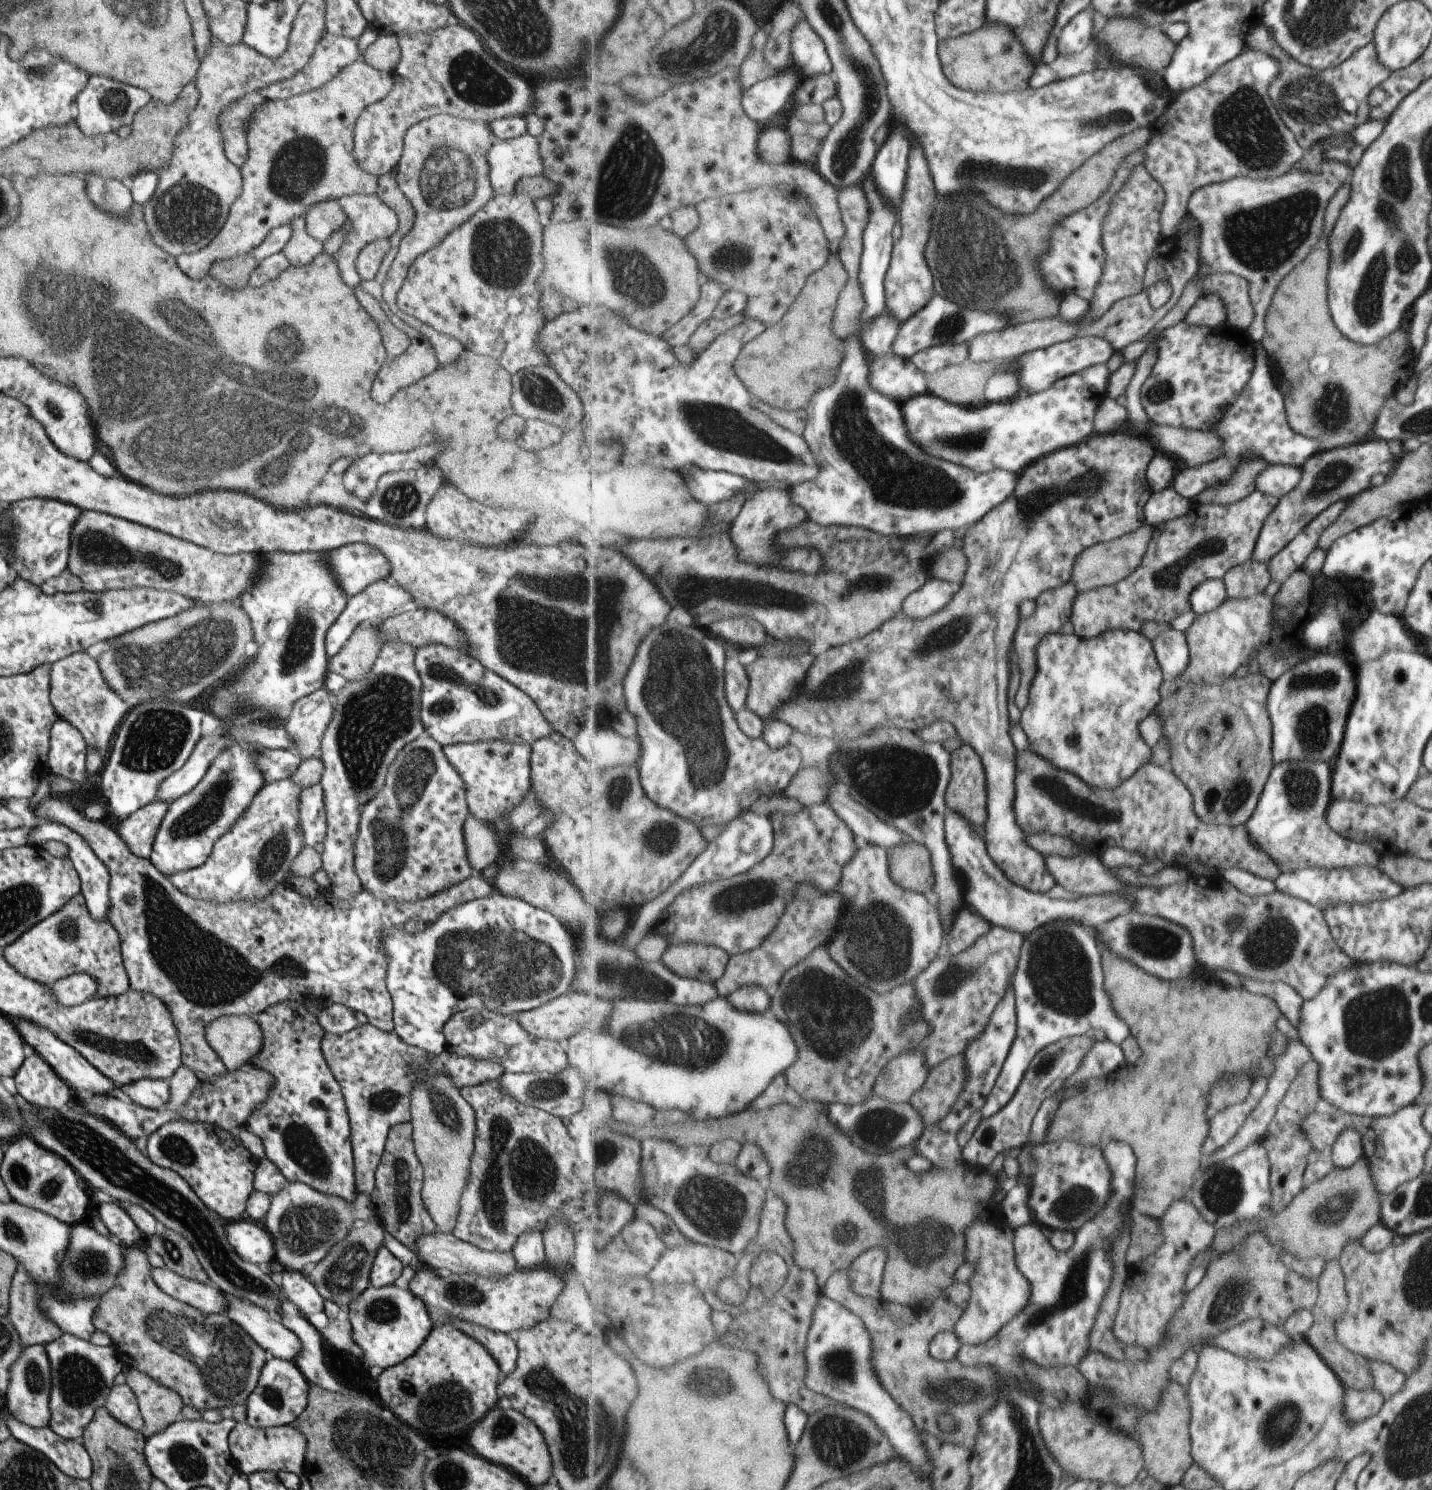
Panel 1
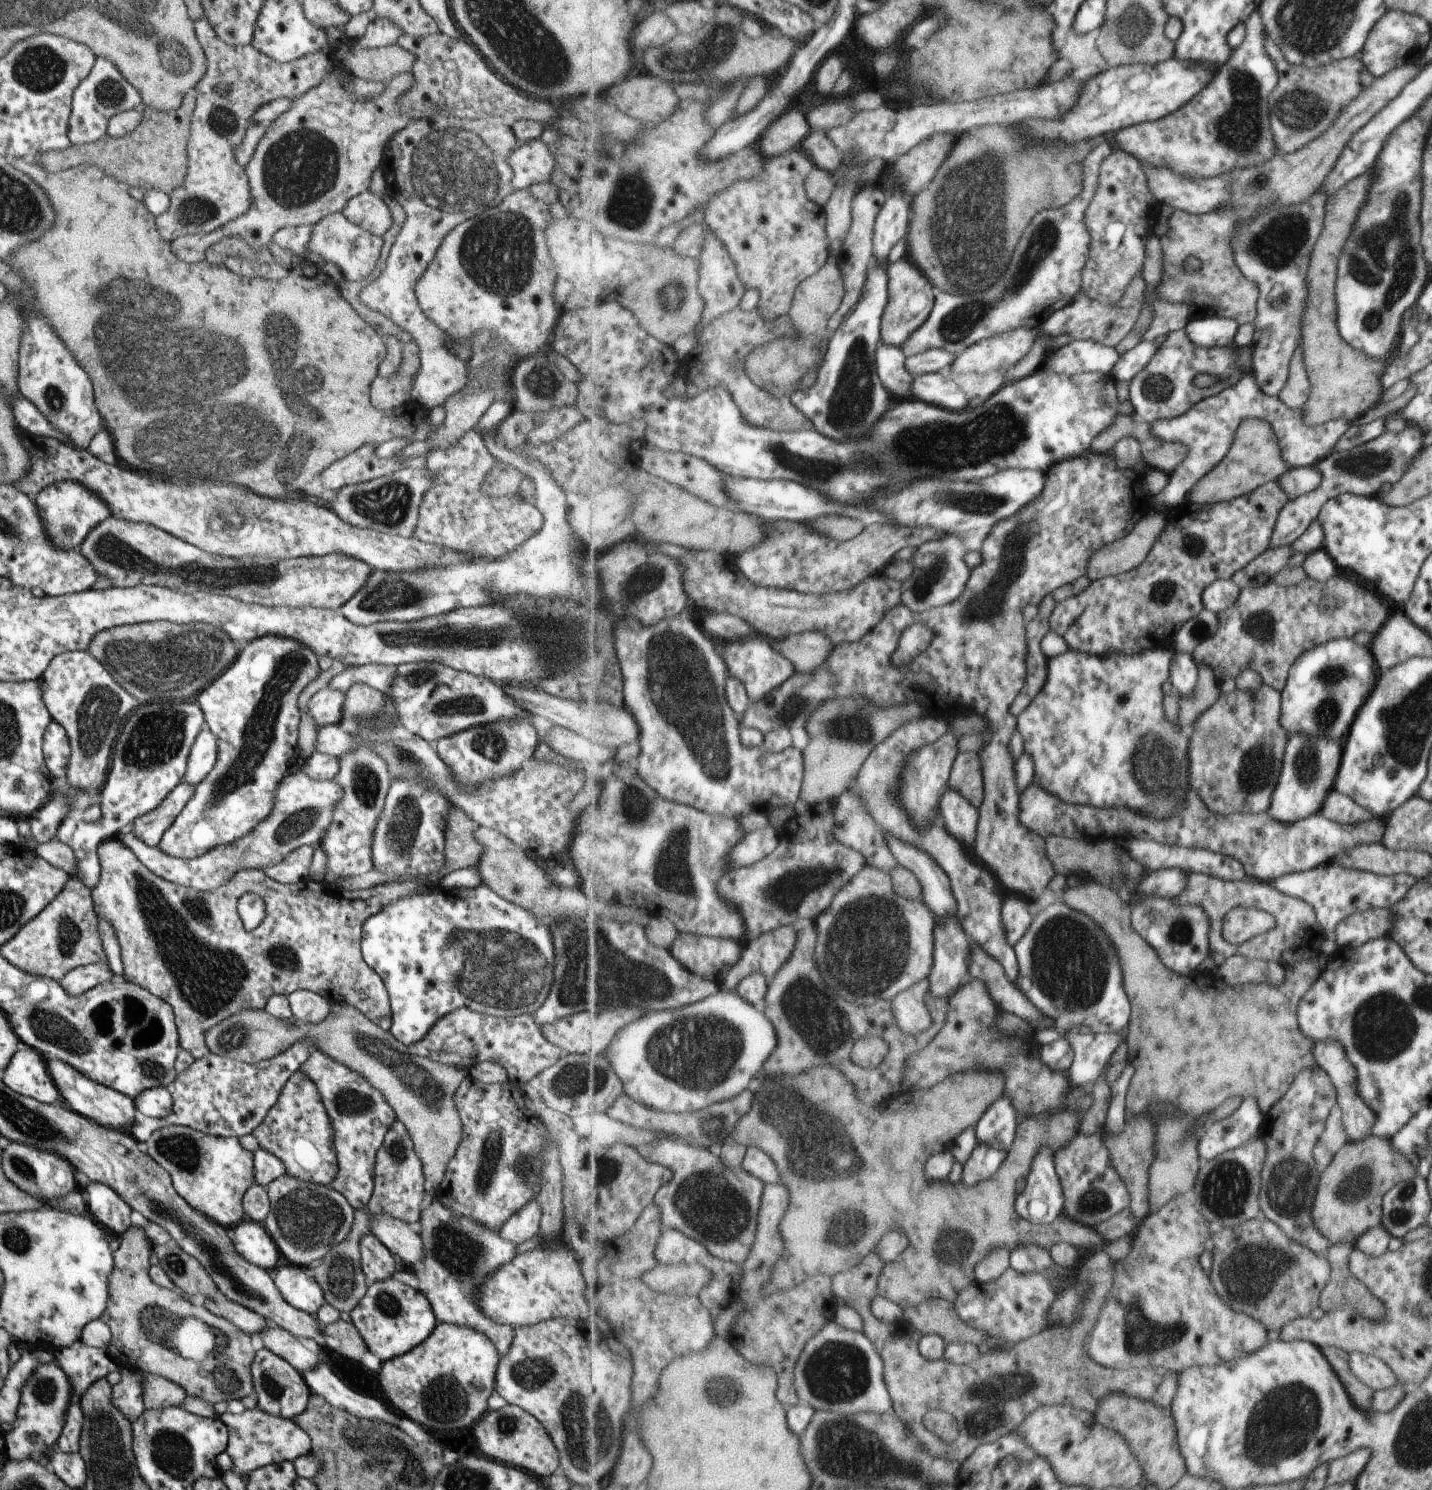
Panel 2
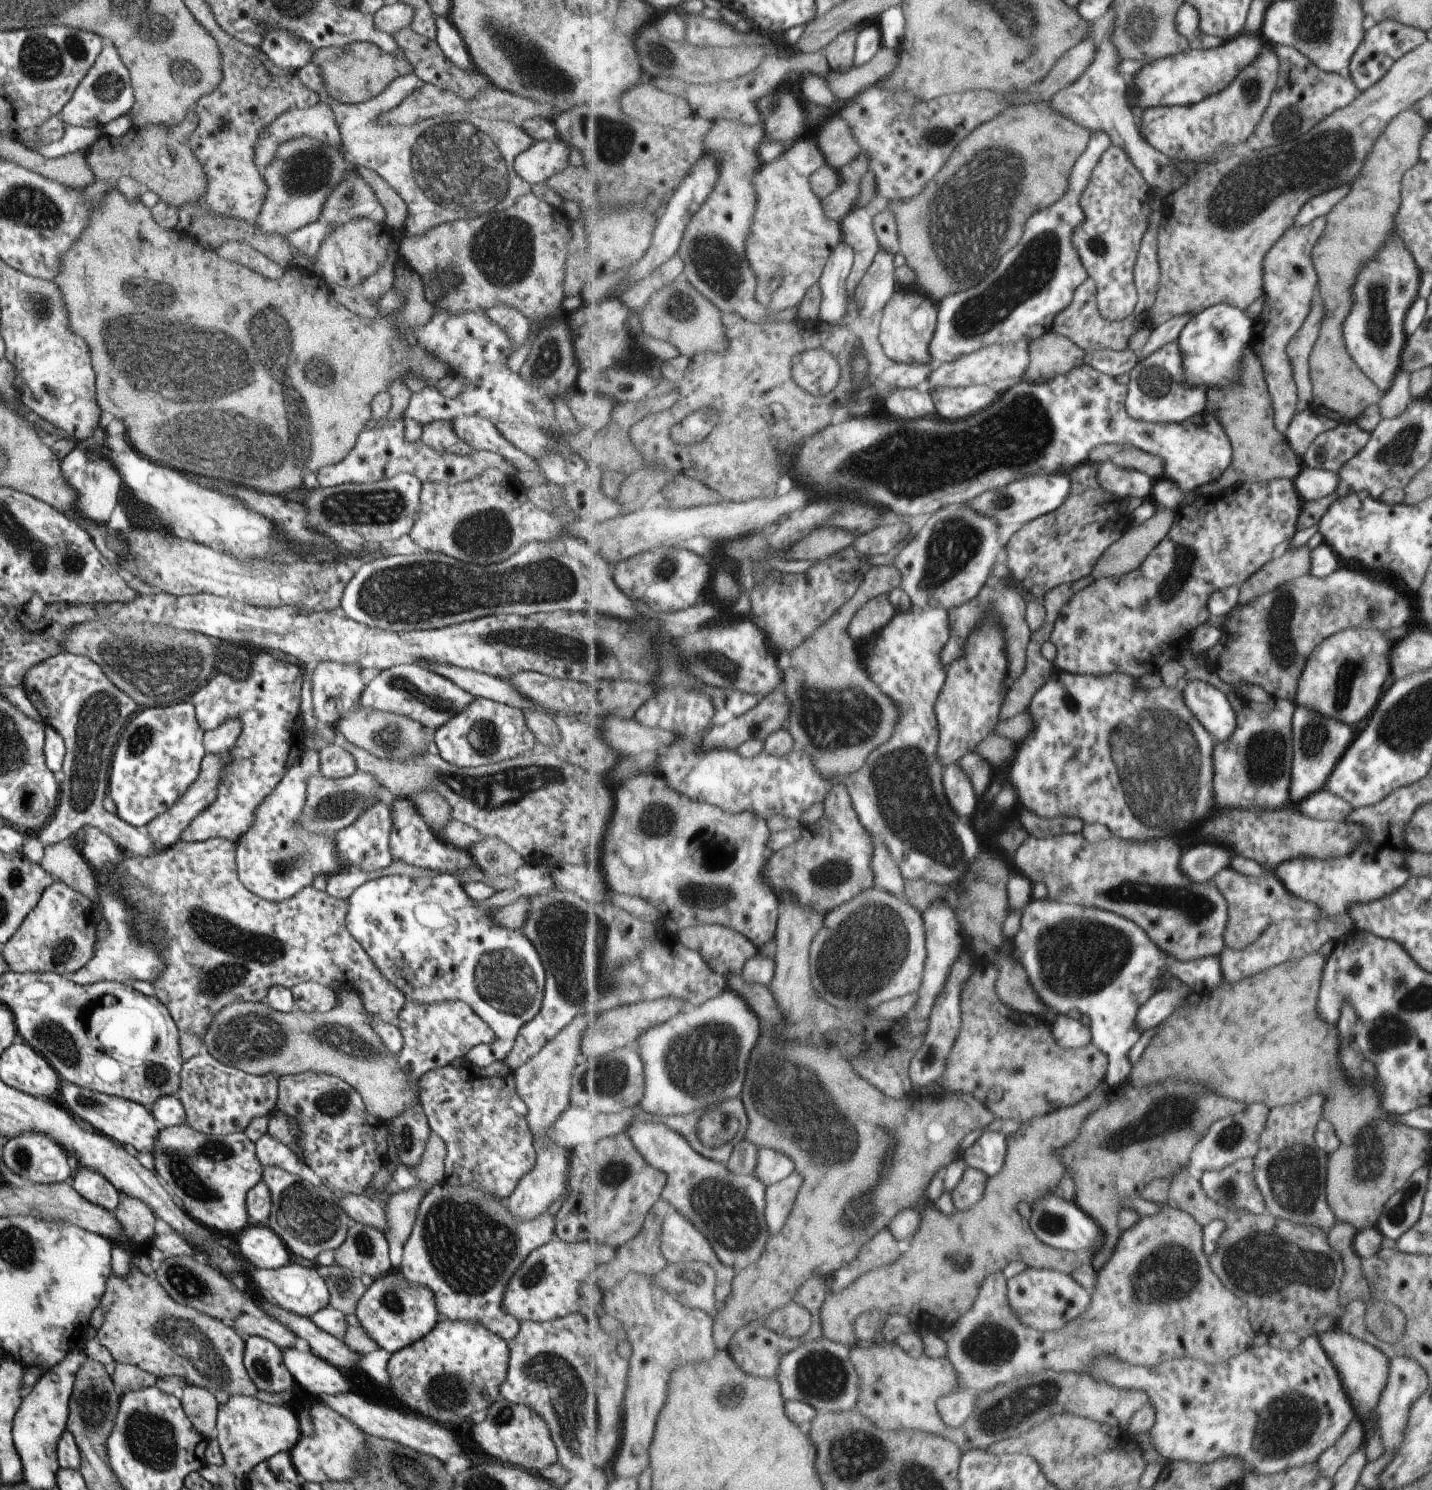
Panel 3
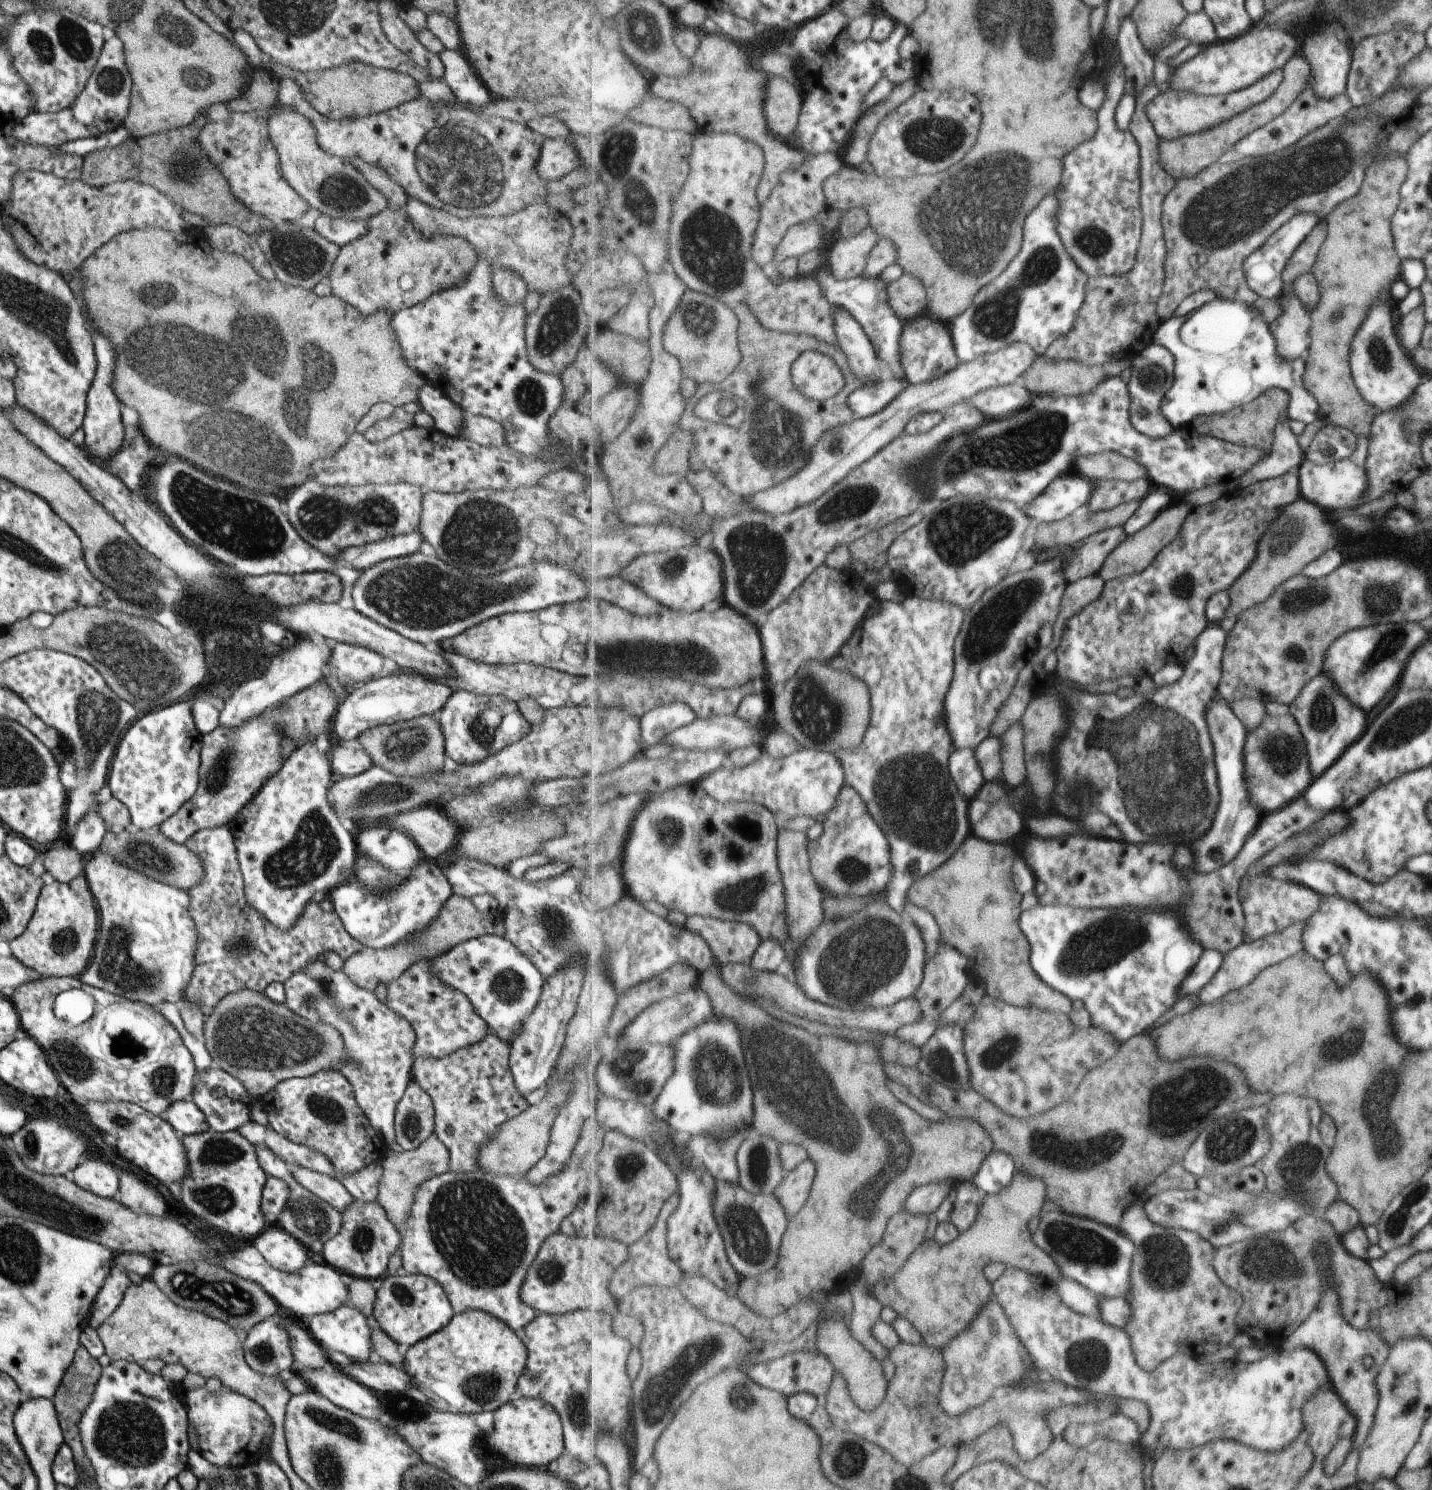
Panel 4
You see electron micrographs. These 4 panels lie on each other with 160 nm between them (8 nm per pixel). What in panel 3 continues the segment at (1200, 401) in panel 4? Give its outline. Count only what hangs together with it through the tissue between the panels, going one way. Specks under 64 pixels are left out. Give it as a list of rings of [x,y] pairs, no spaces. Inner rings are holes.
[[[1220,303],[1195,314],[1178,338],[1188,376],[1187,385],[1205,387],[1206,390],[1237,387],[1245,372],[1242,360],[1246,359],[1247,351],[1254,349],[1251,344],[1254,322],[1243,309],[1228,303]]]

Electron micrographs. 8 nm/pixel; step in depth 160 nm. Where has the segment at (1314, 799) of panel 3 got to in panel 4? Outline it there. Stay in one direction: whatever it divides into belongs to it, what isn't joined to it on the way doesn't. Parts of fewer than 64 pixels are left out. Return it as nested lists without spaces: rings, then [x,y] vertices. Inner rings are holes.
[[[1299,795],[1297,799],[1293,799],[1291,802],[1288,802],[1285,806],[1287,808],[1281,808],[1279,812],[1273,811],[1272,813],[1267,813],[1267,816],[1257,824],[1257,828],[1253,830],[1253,834],[1247,838],[1247,844],[1243,846],[1243,850],[1239,853],[1239,856],[1232,860],[1229,864],[1225,864],[1221,868],[1218,868],[1216,871],[1203,874],[1183,874],[1183,872],[1179,872],[1179,868],[1173,864],[1173,856],[1175,856],[1175,844],[1163,844],[1163,842],[1149,842],[1149,844],[1141,844],[1141,846],[1137,846],[1137,843],[1129,844],[1129,842],[1121,842],[1113,839],[1106,838],[1095,838],[1089,836],[1084,836],[1081,833],[1077,834],[1077,836],[1067,836],[1067,838],[1039,838],[1039,836],[1025,836],[1023,838],[1023,842],[1021,842],[1021,850],[1023,850],[1023,856],[1025,856],[1025,860],[1031,864],[1031,868],[1033,868],[1033,872],[1035,872],[1037,876],[1037,880],[1043,882],[1046,885],[1046,891],[1039,897],[1039,902],[1044,905],[1052,905],[1052,904],[1060,904],[1060,905],[1070,905],[1077,908],[1082,909],[1154,909],[1155,911],[1162,909],[1178,909],[1179,913],[1182,913],[1182,916],[1185,917],[1186,920],[1186,928],[1190,929],[1190,934],[1194,937],[1195,941],[1201,943],[1205,949],[1211,949],[1214,951],[1219,951],[1220,953],[1226,953],[1229,951],[1233,951],[1234,948],[1237,948],[1241,943],[1245,940],[1245,926],[1246,926],[1246,914],[1244,912],[1244,908],[1242,907],[1242,900],[1240,899],[1240,892],[1242,886],[1242,878],[1246,875],[1246,872],[1251,870],[1254,864],[1258,859],[1261,859],[1263,854],[1267,854],[1271,848],[1277,848],[1283,840],[1287,840],[1293,832],[1297,832],[1297,830],[1301,830],[1301,828],[1305,828],[1305,826],[1309,826],[1309,824],[1313,824],[1315,820],[1319,820],[1319,818],[1323,818],[1323,816],[1329,814],[1329,812],[1325,812],[1325,810],[1313,810],[1313,808],[1309,808],[1307,806],[1306,800]]]

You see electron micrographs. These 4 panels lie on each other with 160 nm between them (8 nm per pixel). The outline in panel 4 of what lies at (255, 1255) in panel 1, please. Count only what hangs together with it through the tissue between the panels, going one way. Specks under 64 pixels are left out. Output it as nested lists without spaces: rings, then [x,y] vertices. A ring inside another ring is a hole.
[[[265,1226],[250,1242],[272,1269],[290,1273],[309,1262],[306,1248],[277,1226]]]

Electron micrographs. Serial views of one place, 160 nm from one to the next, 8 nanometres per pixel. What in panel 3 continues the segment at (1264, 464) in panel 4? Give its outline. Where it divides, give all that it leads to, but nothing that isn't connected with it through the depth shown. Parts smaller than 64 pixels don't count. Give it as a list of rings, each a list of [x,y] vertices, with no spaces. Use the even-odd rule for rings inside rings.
[[[1325,217],[1314,218],[1310,223],[1303,226],[1289,226],[1289,228],[1269,247],[1269,250],[1263,255],[1262,260],[1262,292],[1265,294],[1265,302],[1259,313],[1259,318],[1255,320],[1252,328],[1252,340],[1254,350],[1264,367],[1262,379],[1266,384],[1267,392],[1272,400],[1275,413],[1275,428],[1279,432],[1284,432],[1292,416],[1296,414],[1296,386],[1292,381],[1292,370],[1290,369],[1289,358],[1285,352],[1285,346],[1299,330],[1309,315],[1311,302],[1316,298],[1317,277],[1315,270],[1311,265],[1310,252],[1315,241],[1320,237],[1326,225]]]

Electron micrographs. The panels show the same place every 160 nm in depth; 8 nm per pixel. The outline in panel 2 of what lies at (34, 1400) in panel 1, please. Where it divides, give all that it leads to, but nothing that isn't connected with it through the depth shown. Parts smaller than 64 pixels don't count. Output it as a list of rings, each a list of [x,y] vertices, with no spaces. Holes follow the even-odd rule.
[[[39,1363],[28,1374],[17,1396],[14,1429],[4,1436],[7,1458],[20,1461],[33,1459],[45,1463],[46,1454],[55,1446],[56,1438],[63,1428],[64,1412],[70,1399],[70,1385],[65,1373],[55,1364]]]

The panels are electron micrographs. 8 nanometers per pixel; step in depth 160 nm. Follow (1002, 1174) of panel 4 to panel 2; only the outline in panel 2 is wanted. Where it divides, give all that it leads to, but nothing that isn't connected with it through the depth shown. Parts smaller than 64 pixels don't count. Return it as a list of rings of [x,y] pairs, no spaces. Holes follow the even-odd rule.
[[[1004,1094],[995,1101],[981,1117],[981,1120],[976,1126],[976,1135],[978,1136],[979,1144],[987,1143],[996,1149],[1002,1150],[1009,1154],[1012,1149],[1016,1132],[1018,1131],[1018,1114],[1012,1100]]]

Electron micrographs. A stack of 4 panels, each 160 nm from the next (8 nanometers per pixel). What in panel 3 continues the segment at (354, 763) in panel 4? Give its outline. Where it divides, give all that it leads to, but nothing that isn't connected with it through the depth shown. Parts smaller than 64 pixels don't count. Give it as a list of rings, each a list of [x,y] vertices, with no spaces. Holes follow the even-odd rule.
[[[329,744],[317,754],[318,772],[323,778],[338,779],[357,771],[351,755],[338,745]]]

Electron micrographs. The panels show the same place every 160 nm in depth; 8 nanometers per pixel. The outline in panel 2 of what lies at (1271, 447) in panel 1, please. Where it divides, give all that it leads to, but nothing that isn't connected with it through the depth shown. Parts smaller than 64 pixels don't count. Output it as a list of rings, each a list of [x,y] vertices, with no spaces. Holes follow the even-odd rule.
[[[1247,373],[1236,385],[1214,397],[1202,400],[1187,414],[1151,423],[1154,435],[1166,441],[1185,443],[1190,448],[1190,453],[1175,472],[1168,474],[1165,490],[1161,490],[1157,496],[1149,495],[1148,504],[1152,505],[1150,509],[1166,507],[1169,511],[1187,501],[1187,496],[1194,486],[1226,458],[1242,422],[1252,417],[1260,417],[1263,423],[1272,423],[1274,435],[1278,436],[1281,458],[1290,467],[1313,466],[1331,452],[1339,437],[1349,427],[1349,422],[1343,419],[1325,421],[1314,427],[1303,424],[1300,408],[1287,408],[1277,396],[1267,395],[1258,387],[1256,374]]]

